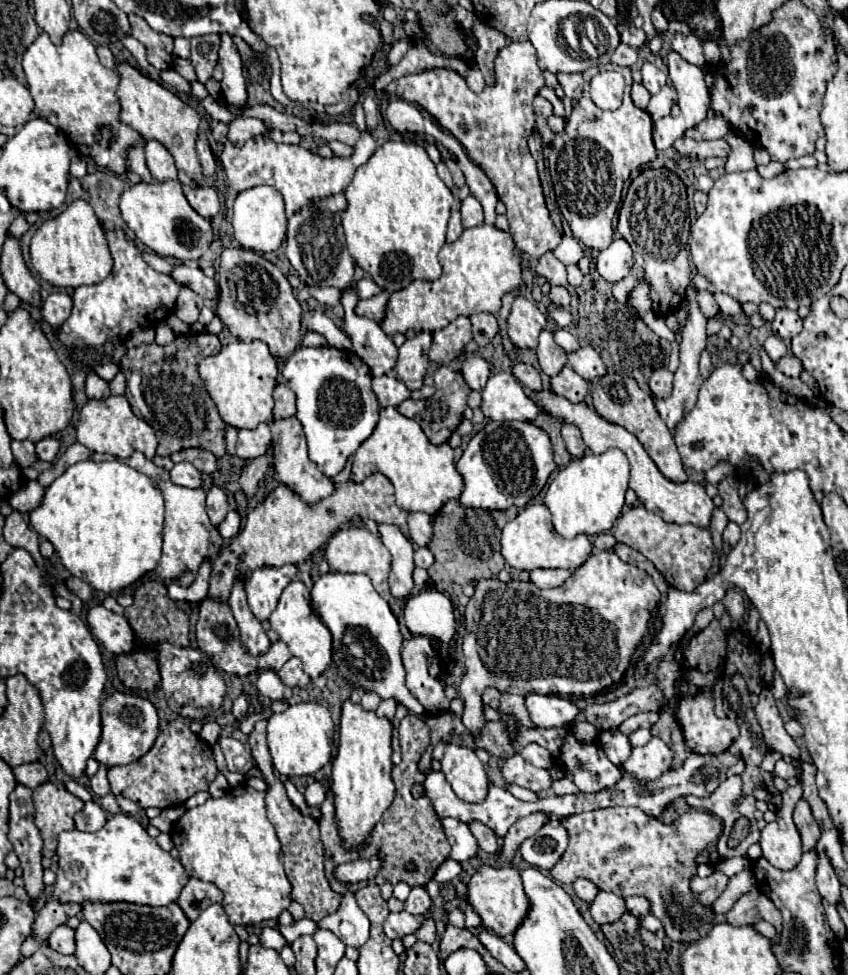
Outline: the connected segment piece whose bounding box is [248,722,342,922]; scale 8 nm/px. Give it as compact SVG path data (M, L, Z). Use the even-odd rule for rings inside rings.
M256 722L250 736L248 736L248 744L252 750L252 758L256 762L256 766L262 772L262 778L268 784L266 790L266 806L268 806L268 820L274 824L278 840L282 842L282 852L284 852L284 868L286 868L286 876L292 884L292 900L300 902L306 918L310 920L322 920L330 914L334 914L340 906L342 894L334 892L324 876L324 846L320 840L320 830L318 830L318 822L312 818L306 818L300 814L300 810L290 802L284 782L274 774L272 768L272 758L268 752L268 744L266 744L266 722Z

